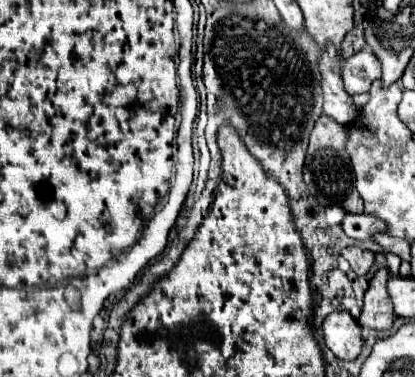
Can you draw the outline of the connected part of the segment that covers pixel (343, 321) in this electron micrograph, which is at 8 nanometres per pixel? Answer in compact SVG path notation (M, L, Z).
M341 310L341 312L331 312L323 324L323 340L327 348L341 360L355 360L363 348L363 336L361 336L361 326L357 320Z

